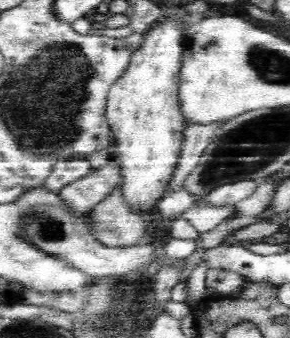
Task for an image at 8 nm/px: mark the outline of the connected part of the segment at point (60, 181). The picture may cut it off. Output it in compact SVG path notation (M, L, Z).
M85 159L59 161L42 186L43 191L57 195L64 186L91 173L93 165L91 161Z

